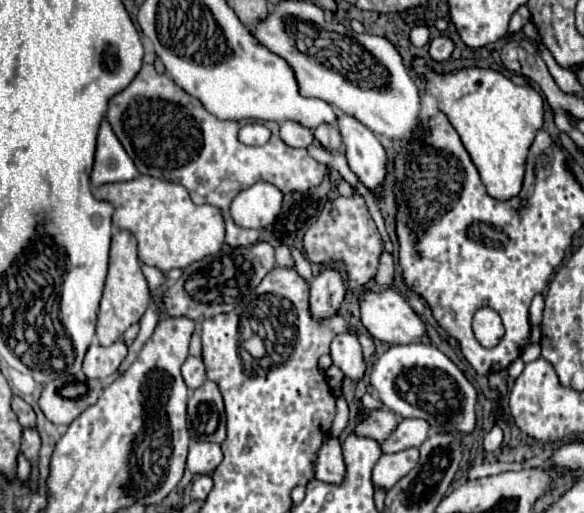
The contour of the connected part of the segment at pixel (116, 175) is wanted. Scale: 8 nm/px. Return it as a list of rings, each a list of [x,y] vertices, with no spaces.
[[[102,120],[92,168],[92,184],[100,186],[108,182],[124,182],[138,176],[140,172],[136,170],[132,158],[124,152],[122,144],[114,136],[108,120]]]

